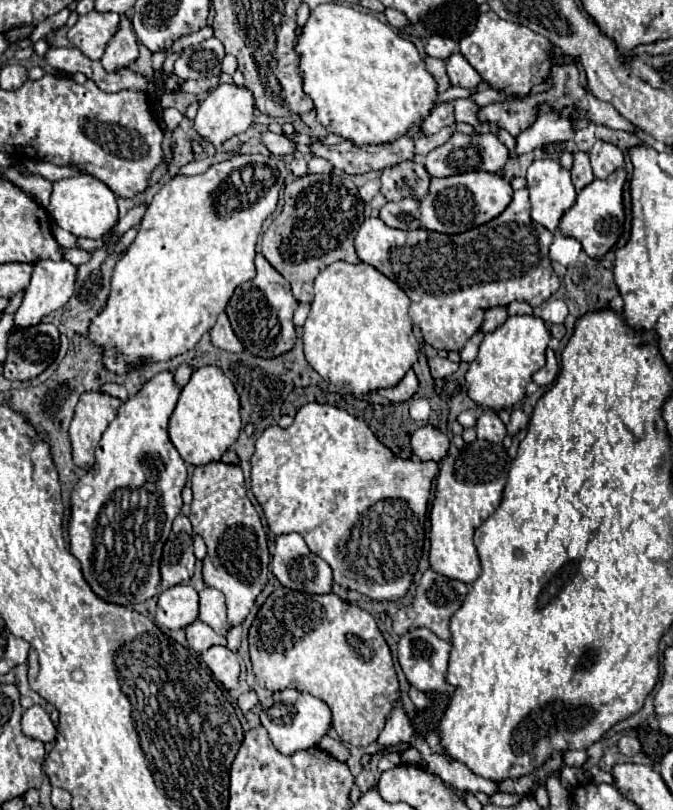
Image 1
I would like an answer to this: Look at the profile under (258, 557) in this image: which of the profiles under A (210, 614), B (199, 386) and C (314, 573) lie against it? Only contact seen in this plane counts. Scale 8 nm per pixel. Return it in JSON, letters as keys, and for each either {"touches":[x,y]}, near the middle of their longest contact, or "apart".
{"A":{"touches":[224,601]},"B":{"touches":[208,462]},"C":{"touches":[269,563]}}

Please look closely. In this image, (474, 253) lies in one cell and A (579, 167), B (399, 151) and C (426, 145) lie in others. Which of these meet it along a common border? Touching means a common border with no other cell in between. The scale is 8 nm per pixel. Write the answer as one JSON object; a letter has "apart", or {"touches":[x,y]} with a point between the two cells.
{"A":"apart","B":"apart","C":"apart"}

